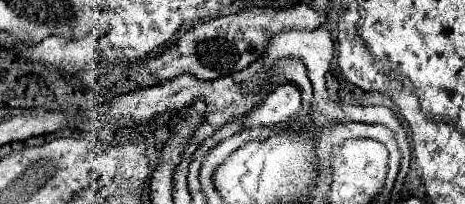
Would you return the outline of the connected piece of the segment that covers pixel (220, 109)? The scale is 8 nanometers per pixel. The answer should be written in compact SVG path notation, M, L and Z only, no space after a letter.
M263 60L253 62L251 66L247 66L245 70L241 70L235 76L227 76L227 78L217 78L215 82L201 82L199 88L199 96L207 102L207 114L205 114L205 122L203 122L203 132L195 132L195 144L199 146L207 136L211 136L213 132L217 132L219 128L223 128L225 124L229 124L235 118L245 116L247 112L251 112L255 108L255 104L259 106L265 96L269 96L277 86L281 84L295 84L301 90L301 98L303 98L303 106L311 108L311 100L313 100L313 88L311 82L307 78L307 70L303 66L301 60L281 60L279 64L275 64L273 70L263 70L261 66Z

